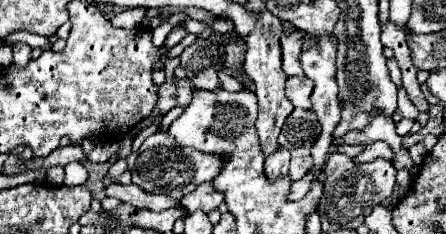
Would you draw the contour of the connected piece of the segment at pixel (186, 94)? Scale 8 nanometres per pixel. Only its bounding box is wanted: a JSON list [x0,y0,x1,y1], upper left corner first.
[174,78,192,106]

